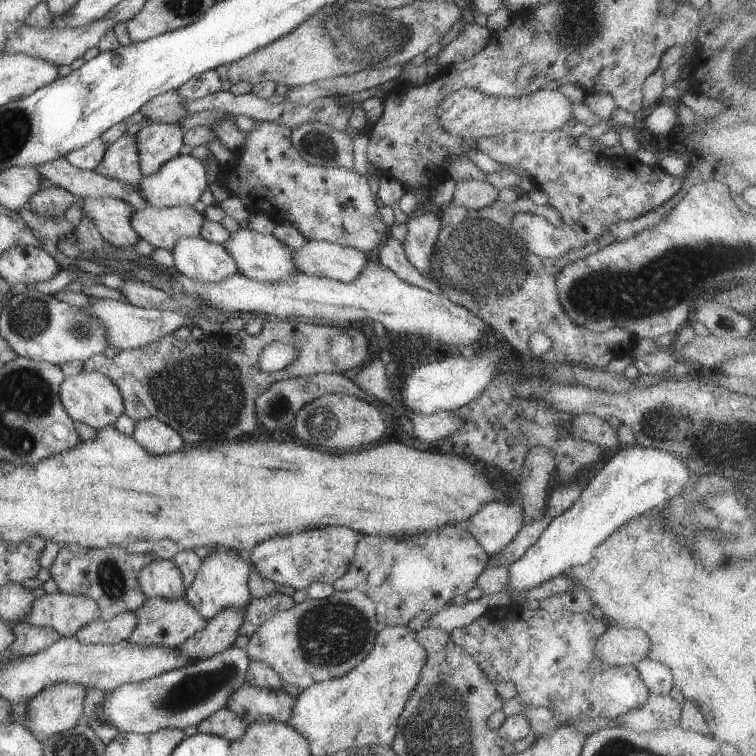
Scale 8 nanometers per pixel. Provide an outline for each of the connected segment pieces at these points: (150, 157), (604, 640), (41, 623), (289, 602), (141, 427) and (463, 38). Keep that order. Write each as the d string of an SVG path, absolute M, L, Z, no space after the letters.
M150 123L136 134L141 172L144 177L155 174L166 162L180 155L185 132L180 125Z
M609 624L594 646L594 655L609 666L636 665L647 657L650 646L652 642L642 630Z
M56 592L35 598L28 614L4 620L6 626L16 626L23 622L38 627L48 627L57 631L61 637L73 637L80 628L98 620L100 608L94 600L85 596L70 596Z
M279 591L272 592L266 598L251 598L246 614L244 614L244 624L240 626L239 635L252 636L266 620L289 610L292 606L295 606L293 598Z
M156 418L136 421L133 438L148 454L158 456L176 452L184 446L182 436Z
M466 23L464 30L450 44L446 44L433 61L442 64L444 69L463 62L486 48L491 36L492 33L487 27Z

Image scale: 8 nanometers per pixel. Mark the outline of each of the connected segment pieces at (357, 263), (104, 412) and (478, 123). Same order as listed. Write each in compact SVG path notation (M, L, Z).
M309 241L292 256L300 272L344 283L358 278L368 262L366 252L325 241Z
M80 372L66 377L60 388L60 399L66 413L72 420L86 424L96 431L101 431L114 422L124 413L123 398L120 390L112 380L100 372Z
M462 88L448 94L436 112L446 132L460 138L480 139L513 131L540 133L563 130L568 120L574 118L572 105L564 94L550 88L539 89L530 96L520 98L494 98L470 88Z

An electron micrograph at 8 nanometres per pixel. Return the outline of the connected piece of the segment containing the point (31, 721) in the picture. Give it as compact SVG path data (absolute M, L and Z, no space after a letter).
M58 682L44 688L26 703L26 728L38 742L46 742L50 736L71 730L82 722L86 694L84 686L70 682Z

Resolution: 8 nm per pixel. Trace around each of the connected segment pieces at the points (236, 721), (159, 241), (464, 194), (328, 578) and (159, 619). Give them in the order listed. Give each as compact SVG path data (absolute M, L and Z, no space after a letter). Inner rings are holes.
M226 707L202 720L198 724L198 733L220 736L220 738L226 738L228 742L232 742L244 737L247 726L240 716Z
M147 205L132 214L132 228L157 250L171 251L180 238L200 237L205 220L205 215L197 212L193 206Z
M460 180L456 184L451 203L468 210L481 211L484 206L491 206L497 202L498 198L499 191L489 183L480 180Z
M330 526L320 530L306 530L290 536L276 536L260 542L247 553L248 562L254 564L261 578L276 585L285 585L300 591L314 582L333 584L342 577L354 559L354 550L362 534L346 526Z
M186 597L178 600L164 600L164 598L148 598L140 608L134 611L136 614L136 628L128 642L134 646L166 646L166 648L178 649L190 636L204 630L207 620L204 620L196 608L186 600Z

